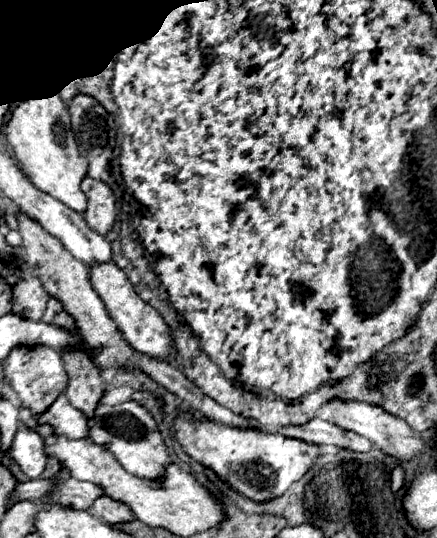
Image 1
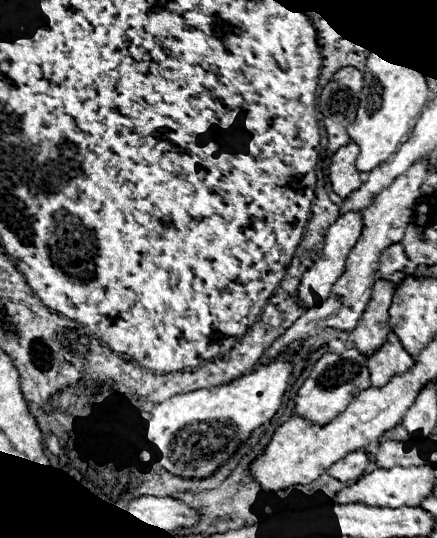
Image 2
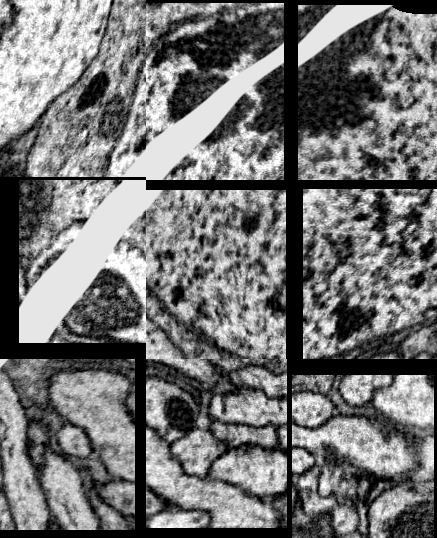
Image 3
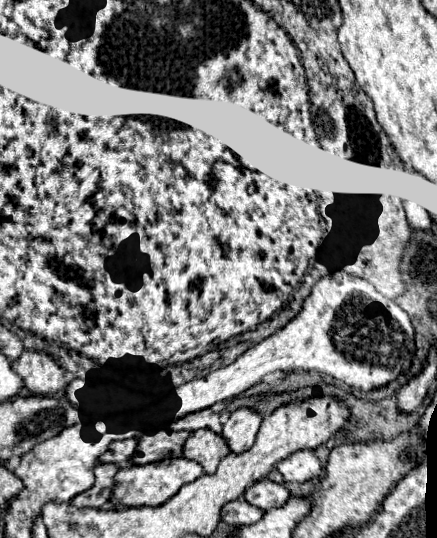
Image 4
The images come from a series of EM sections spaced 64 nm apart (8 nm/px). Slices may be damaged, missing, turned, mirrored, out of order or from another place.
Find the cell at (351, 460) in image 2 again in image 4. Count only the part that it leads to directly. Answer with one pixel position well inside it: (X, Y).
(304, 464)

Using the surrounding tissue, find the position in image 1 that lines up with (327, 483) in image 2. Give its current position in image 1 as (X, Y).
(129, 525)

